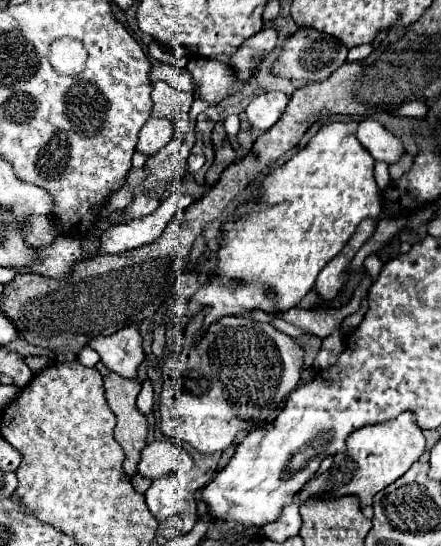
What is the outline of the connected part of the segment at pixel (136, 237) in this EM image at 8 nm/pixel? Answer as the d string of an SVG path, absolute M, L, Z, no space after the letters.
M181 190L171 192L171 196L165 202L161 202L161 206L153 214L107 228L101 234L99 252L101 254L121 254L121 252L127 252L127 250L133 250L133 248L139 248L139 246L145 246L157 240L165 224L171 220L171 216L187 208L191 202L193 202L191 196L183 194Z

